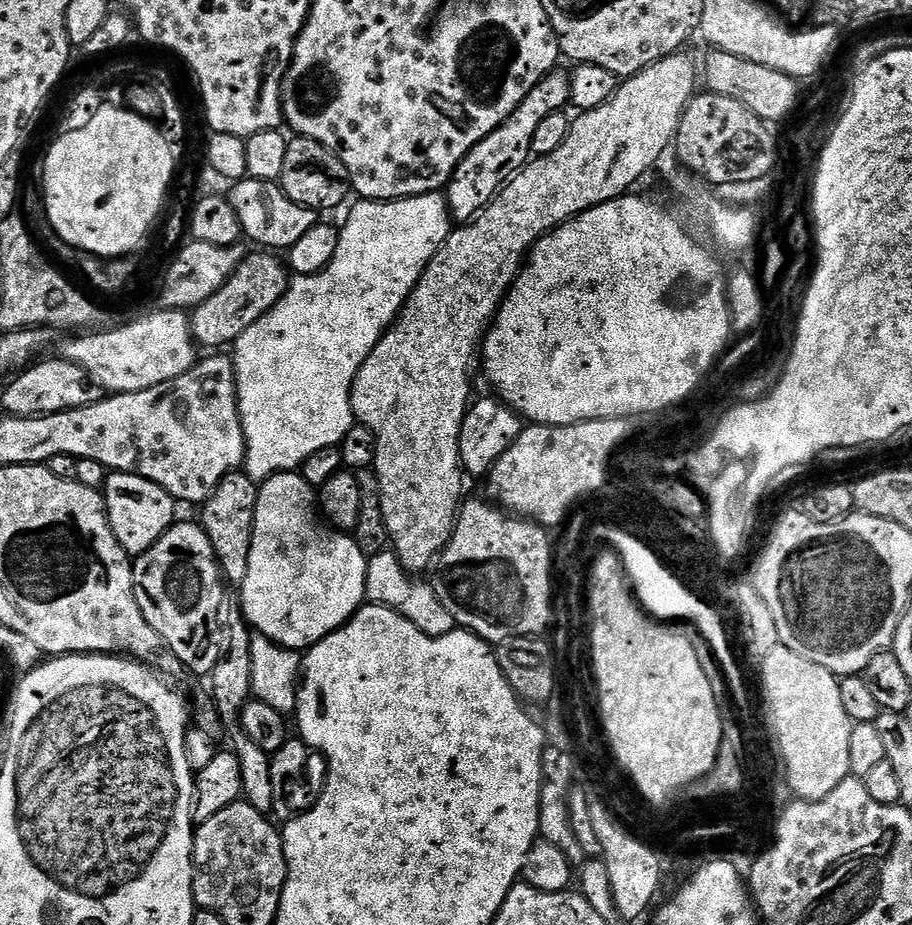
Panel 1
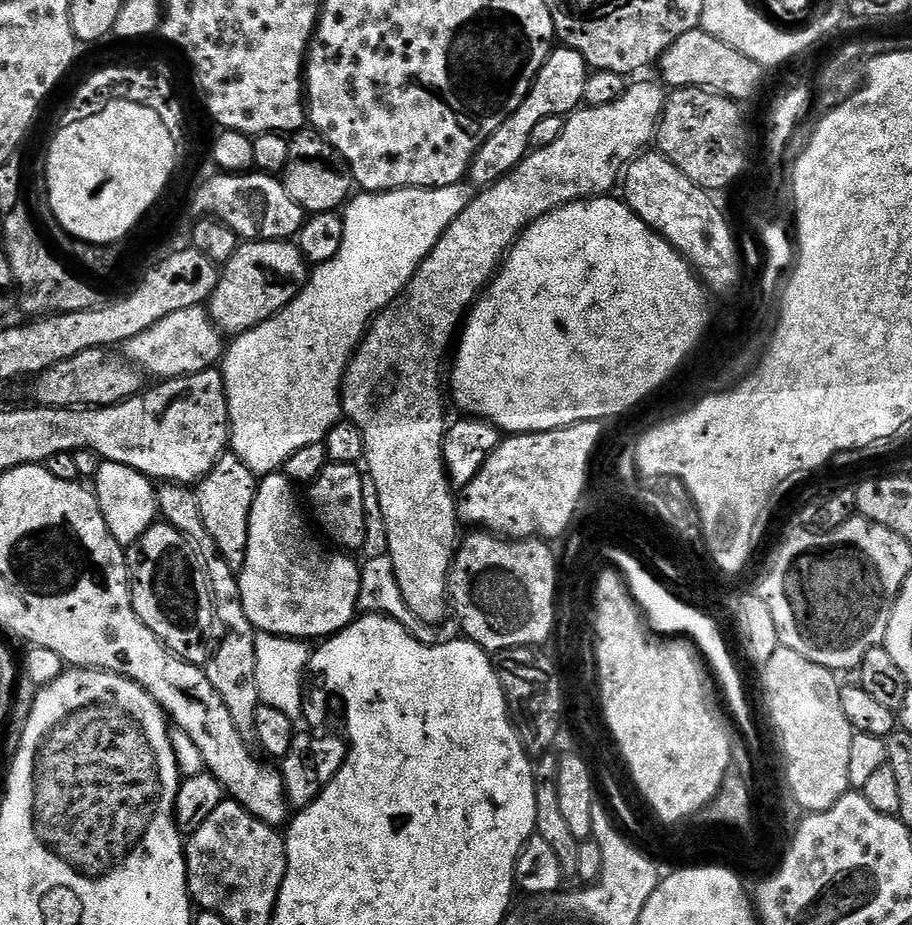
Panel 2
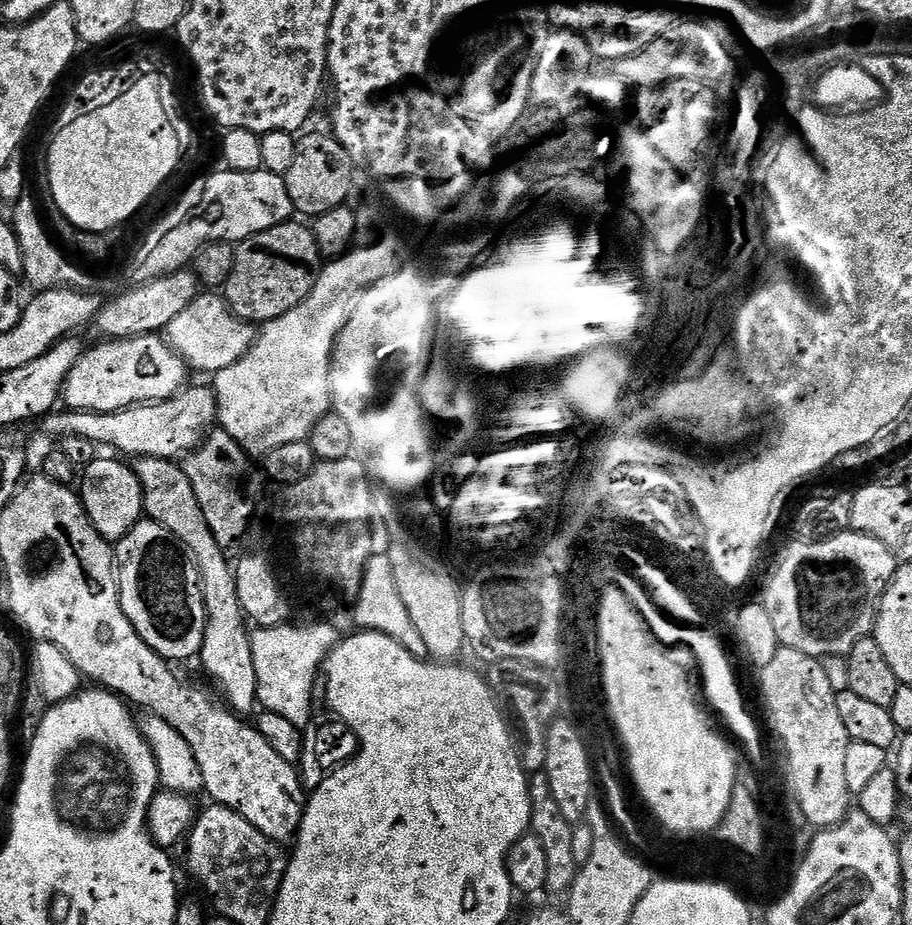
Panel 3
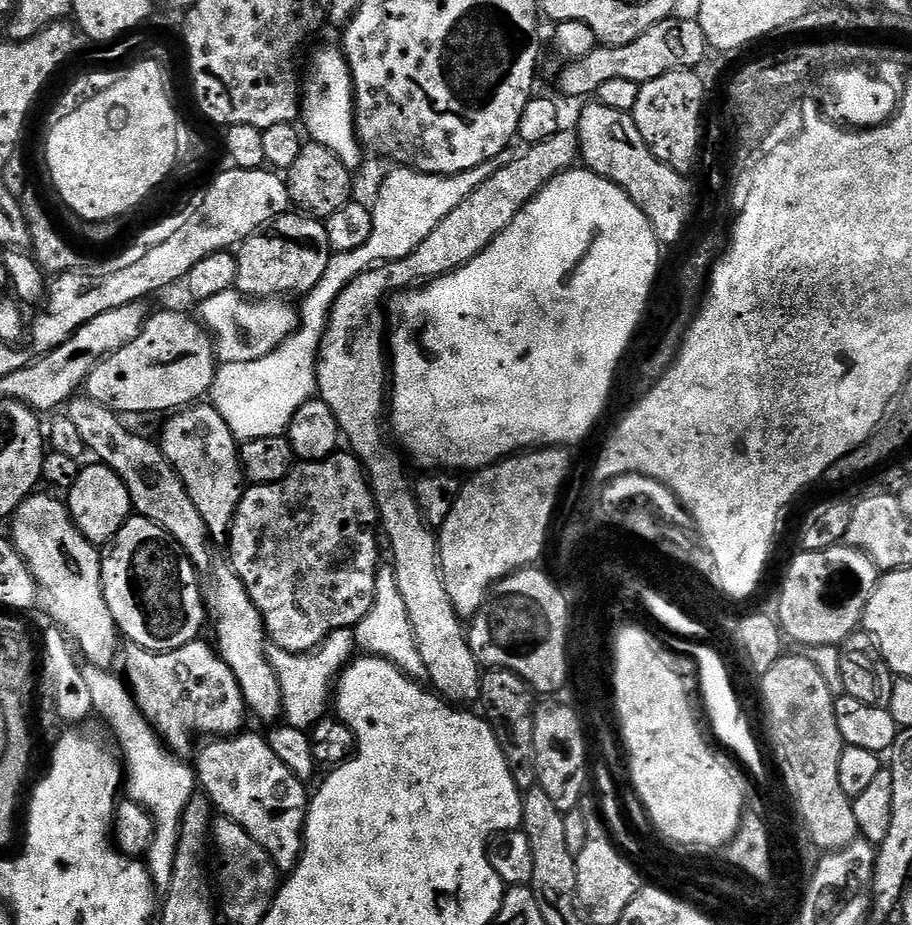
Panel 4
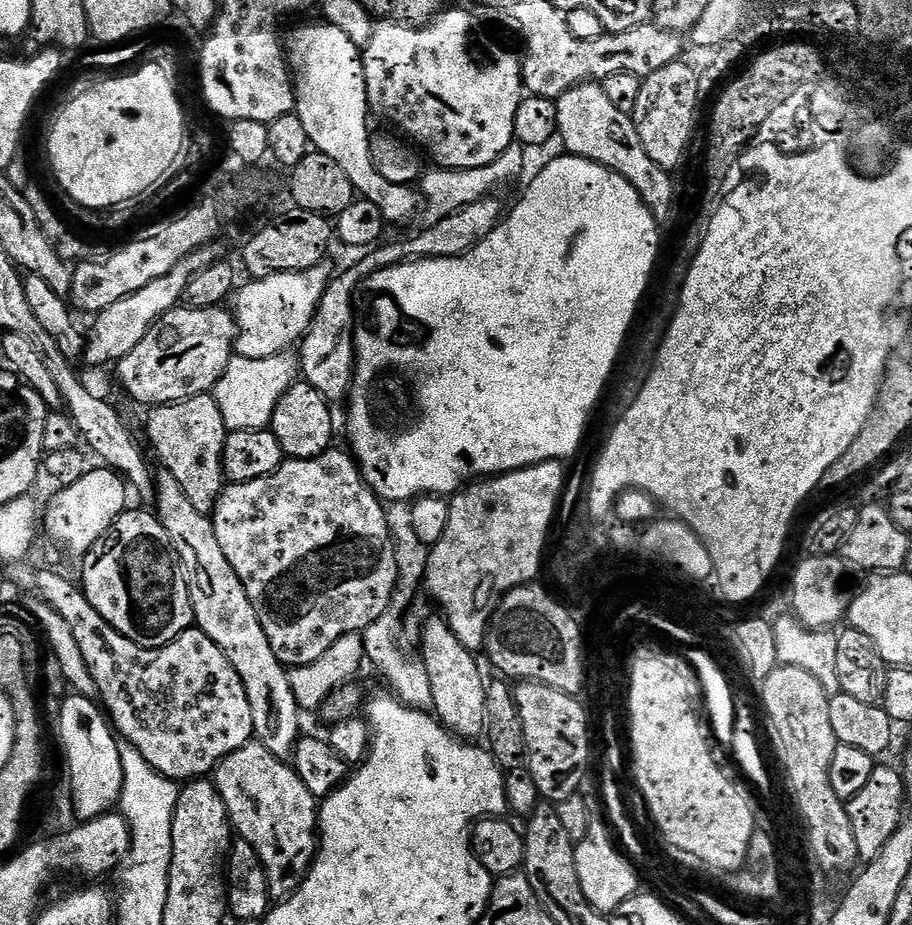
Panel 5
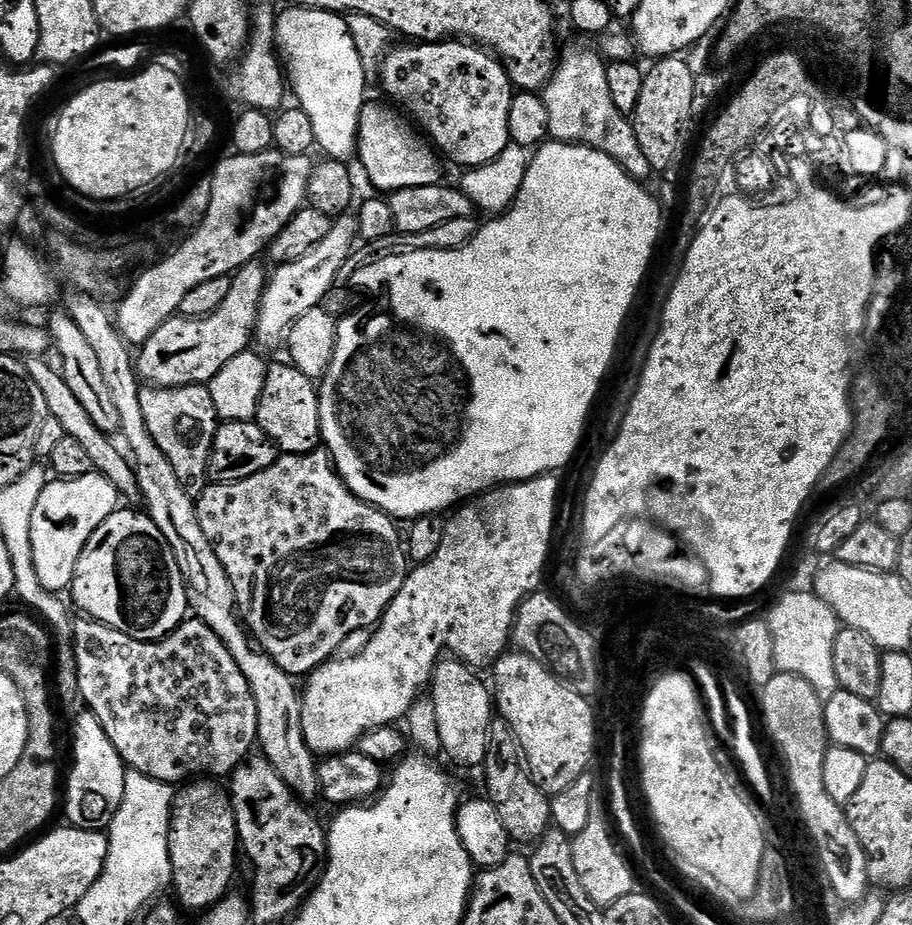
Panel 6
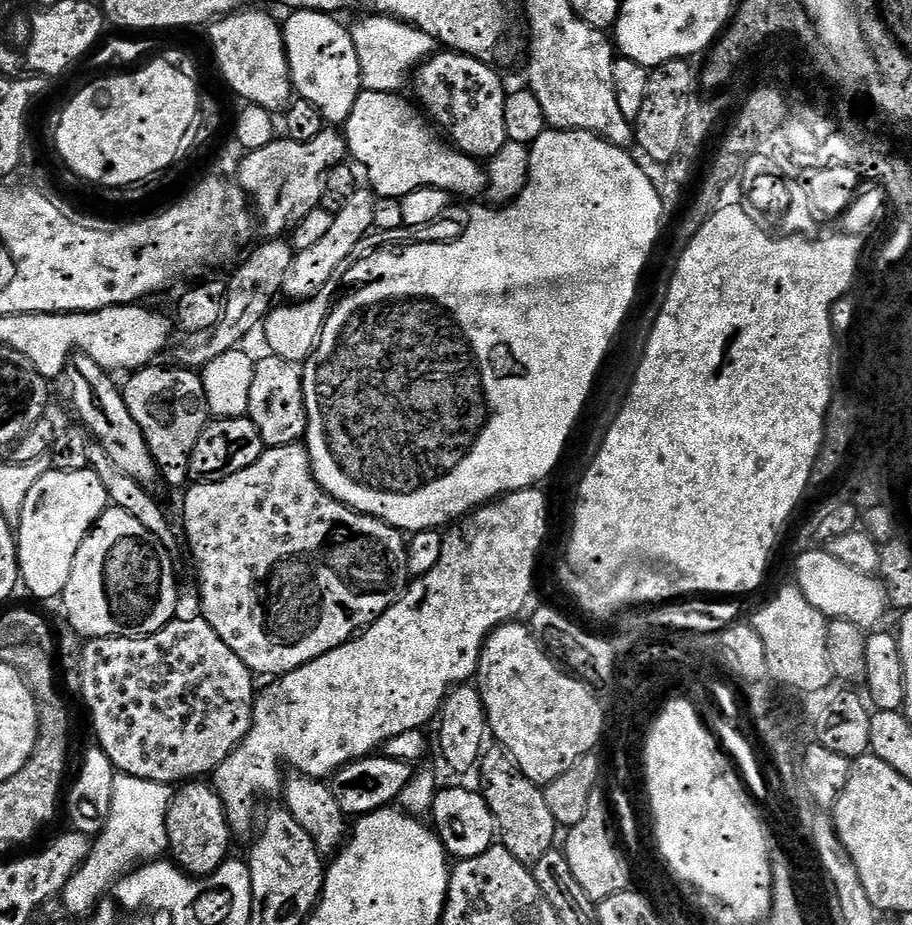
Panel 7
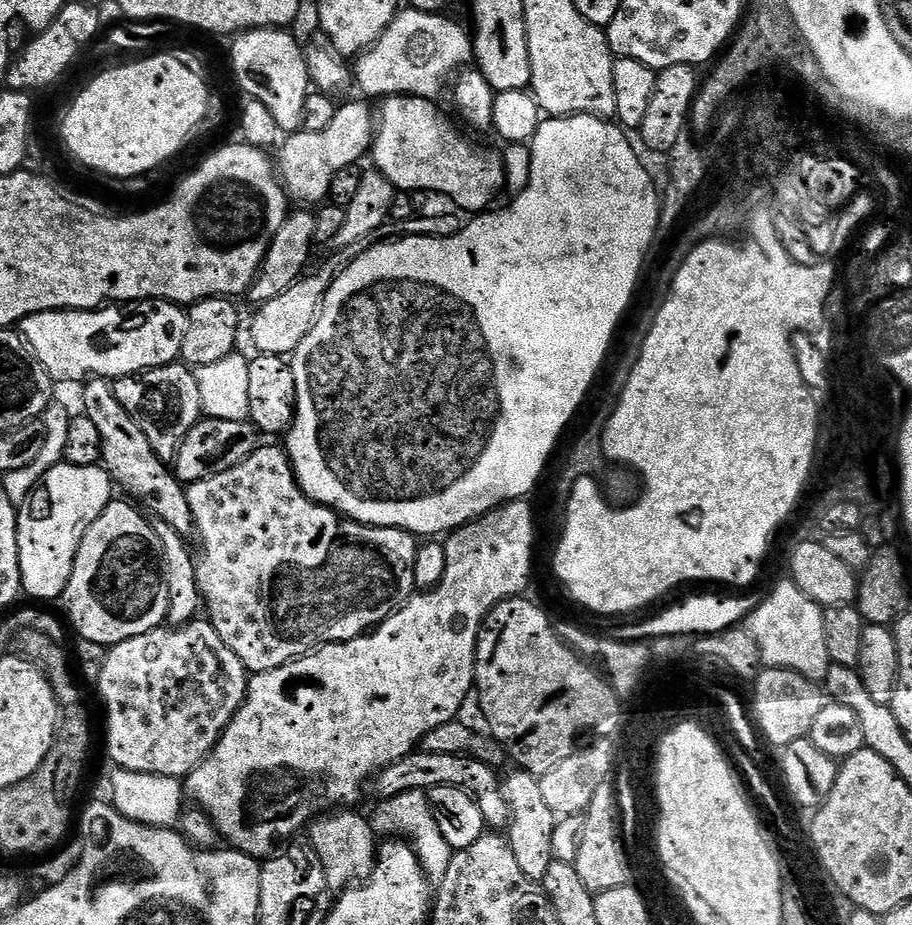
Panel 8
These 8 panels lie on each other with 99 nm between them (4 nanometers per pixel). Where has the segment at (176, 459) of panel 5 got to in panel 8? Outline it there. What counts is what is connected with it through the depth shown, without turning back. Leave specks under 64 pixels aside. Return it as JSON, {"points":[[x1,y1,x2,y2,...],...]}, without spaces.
{"points":[[183,362,161,368,148,368,134,376,118,376,111,381,114,398,122,402,122,410,134,418,134,426,146,434,146,442,163,464,171,465,190,430,202,419,204,407,198,394,195,371]]}

